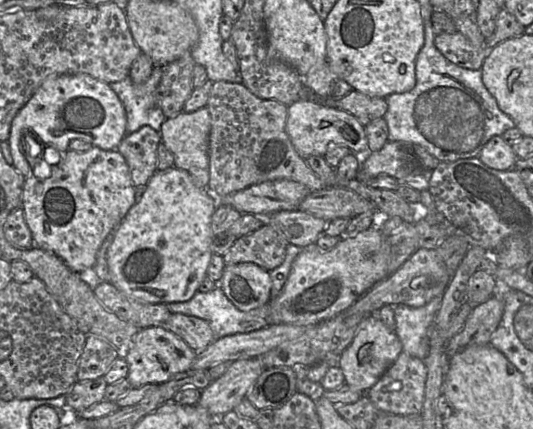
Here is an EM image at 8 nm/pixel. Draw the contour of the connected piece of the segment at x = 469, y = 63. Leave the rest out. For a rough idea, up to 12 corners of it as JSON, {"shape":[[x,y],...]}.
{"shape":[[458,31],[434,44],[451,63],[481,69],[488,52]]}

